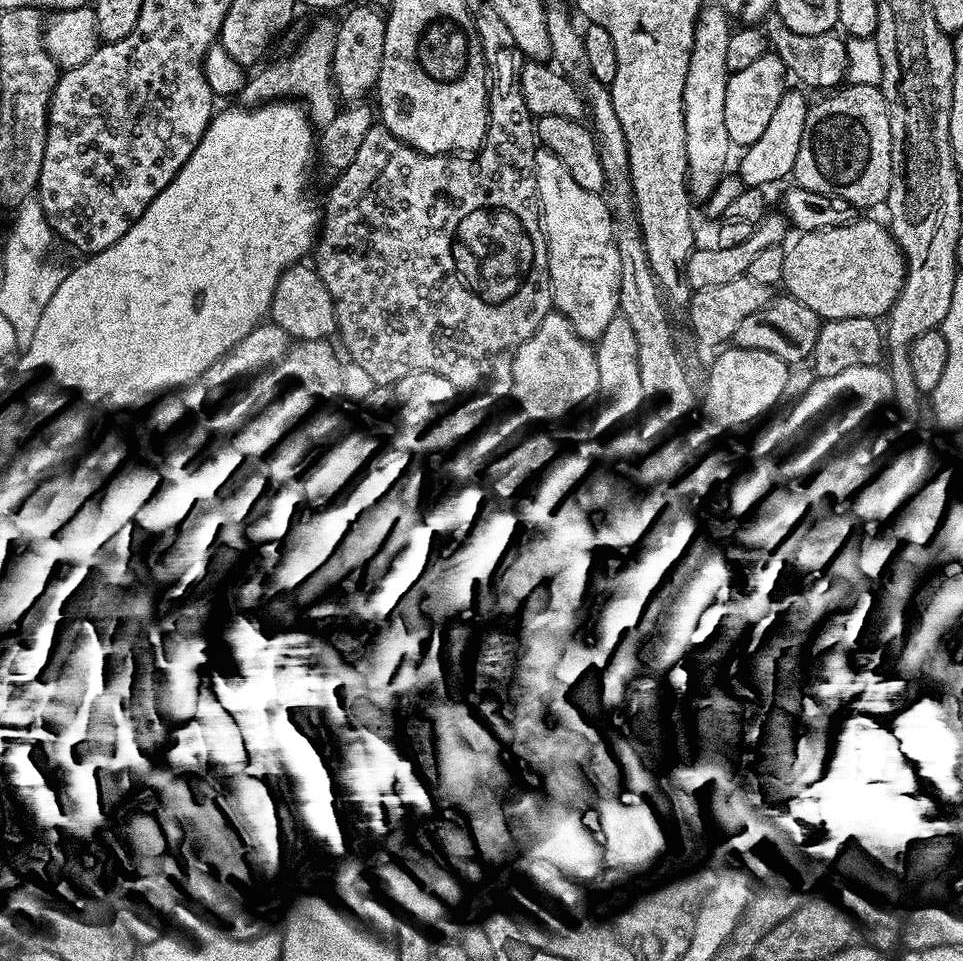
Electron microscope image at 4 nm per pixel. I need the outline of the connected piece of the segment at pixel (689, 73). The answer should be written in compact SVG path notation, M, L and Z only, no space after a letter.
M718 2L705 3L704 7L700 9L694 26L694 46L690 54L690 70L686 70L686 90L682 90L684 117L686 118L688 183L693 197L700 202L708 199L708 196L716 188L717 182L720 181L720 177L725 175L724 163L728 160L728 148L730 149L730 141L726 134L726 122L724 121L724 99L730 75L726 66L726 49L730 46L730 38L734 28L728 23L730 23L730 17Z

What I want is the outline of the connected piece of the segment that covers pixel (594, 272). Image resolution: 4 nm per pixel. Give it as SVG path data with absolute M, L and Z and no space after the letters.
M541 147L536 153L536 195L544 236L548 239L548 265L552 279L552 303L555 311L561 312L571 322L581 338L595 342L620 312L622 258L614 238L612 211L608 208L607 199L601 193L582 190L582 186L574 182L570 170L562 166L558 154L554 154L546 147Z

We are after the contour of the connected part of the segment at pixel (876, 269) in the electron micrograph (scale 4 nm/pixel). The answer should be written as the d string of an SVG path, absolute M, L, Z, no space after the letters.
M857 218L848 224L835 224L822 230L801 232L797 240L786 248L786 266L782 288L802 306L810 306L821 321L838 318L884 318L898 298L904 285L906 261L904 252L893 238L891 231L876 220Z

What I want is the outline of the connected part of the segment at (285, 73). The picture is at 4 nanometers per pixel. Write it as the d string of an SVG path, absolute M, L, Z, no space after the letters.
M320 20L304 36L300 49L289 60L276 60L261 76L256 76L244 85L243 95L261 96L264 102L276 102L281 98L291 98L302 105L313 129L319 130L334 122L342 104L338 99L335 84L332 83L332 55L336 30L333 21Z

